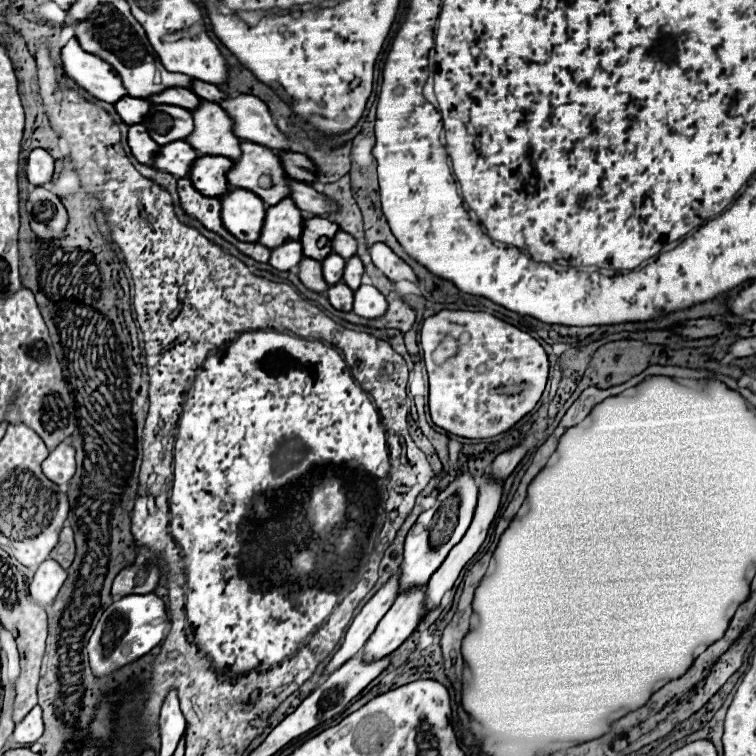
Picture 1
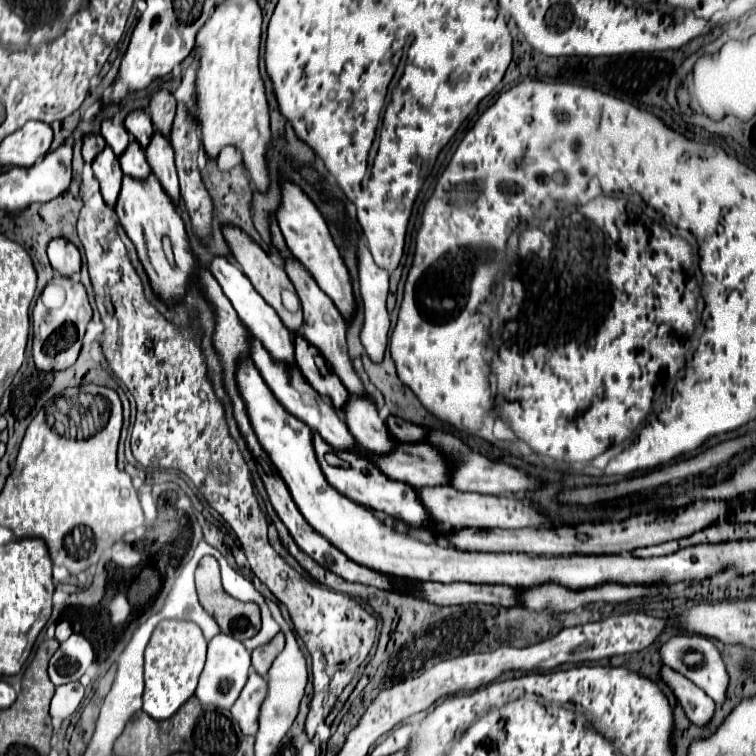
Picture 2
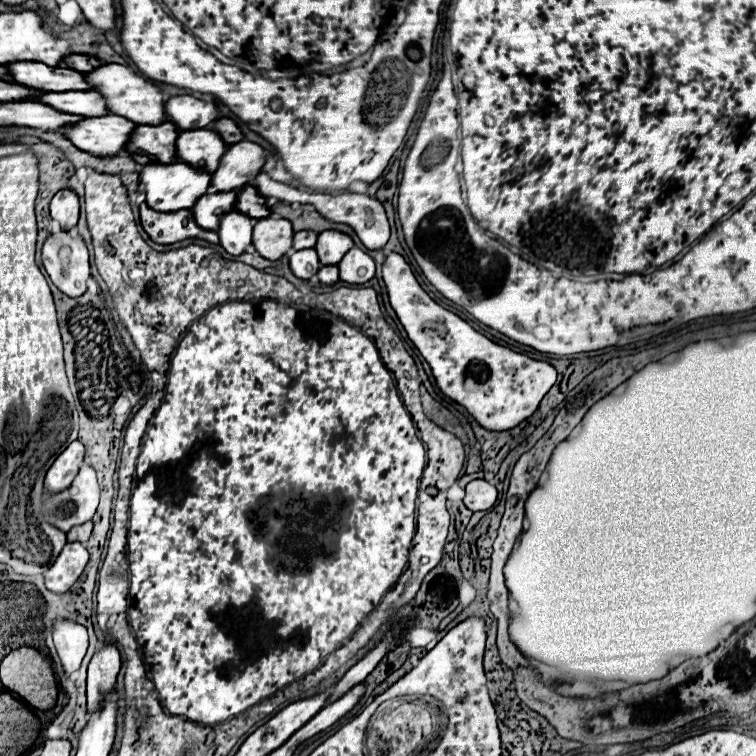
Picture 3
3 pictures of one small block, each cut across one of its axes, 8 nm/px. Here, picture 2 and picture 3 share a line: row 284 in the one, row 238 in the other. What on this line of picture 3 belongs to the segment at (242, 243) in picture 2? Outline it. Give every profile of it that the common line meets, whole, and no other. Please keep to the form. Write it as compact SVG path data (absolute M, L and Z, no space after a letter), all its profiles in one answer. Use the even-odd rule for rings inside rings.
M262 218L254 224L252 244L260 252L260 256L268 260L280 260L292 248L292 238L292 224L284 218Z

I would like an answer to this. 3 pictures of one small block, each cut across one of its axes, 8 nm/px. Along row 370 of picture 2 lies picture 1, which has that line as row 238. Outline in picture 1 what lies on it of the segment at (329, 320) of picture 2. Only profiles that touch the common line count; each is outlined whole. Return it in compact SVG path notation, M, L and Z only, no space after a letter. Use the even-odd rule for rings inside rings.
M338 232L334 238L332 238L332 250L342 256L342 258L352 258L356 254L356 240L354 236L350 236L348 232Z

